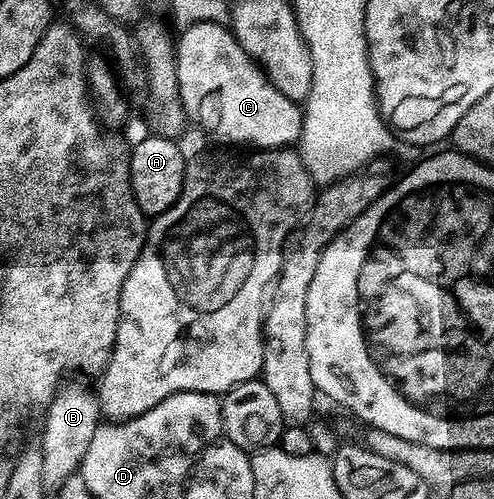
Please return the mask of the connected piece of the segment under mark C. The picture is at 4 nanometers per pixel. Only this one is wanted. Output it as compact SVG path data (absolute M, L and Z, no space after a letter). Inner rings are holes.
M198 22L192 26L186 27L182 31L183 35L178 35L175 43L175 63L177 64L177 84L179 85L179 98L183 101L183 111L187 113L188 119L192 123L199 122L199 126L212 138L215 142L228 142L228 147L239 148L235 146L247 145L247 148L254 148L255 150L281 150L284 148L291 148L298 143L303 128L303 112L304 107L298 102L289 99L288 96L283 95L278 91L277 87L270 81L266 74L263 73L259 63L254 62L245 52L245 48L241 48L241 44L231 33L230 29L221 22Z

